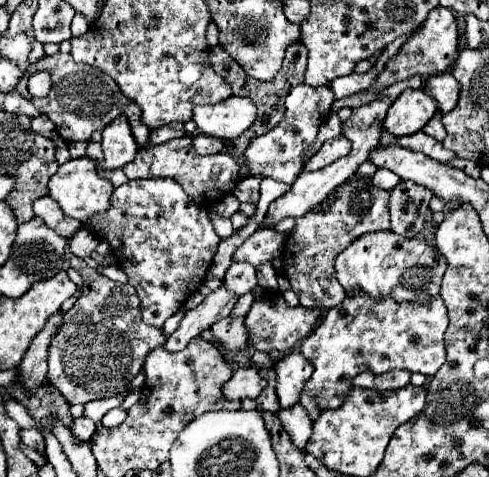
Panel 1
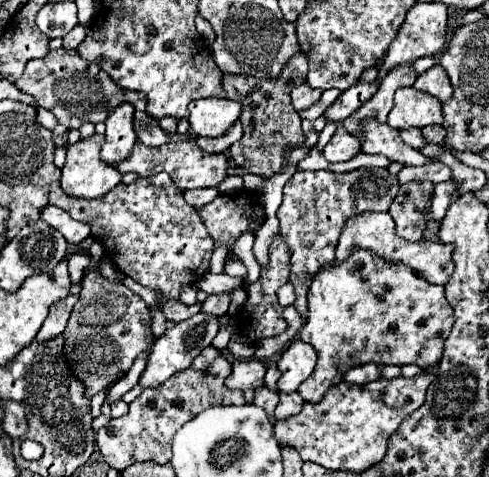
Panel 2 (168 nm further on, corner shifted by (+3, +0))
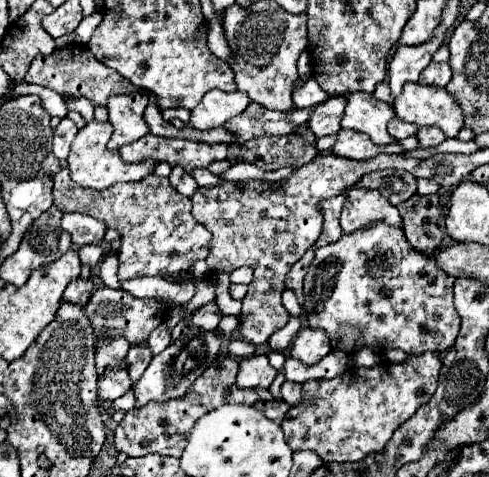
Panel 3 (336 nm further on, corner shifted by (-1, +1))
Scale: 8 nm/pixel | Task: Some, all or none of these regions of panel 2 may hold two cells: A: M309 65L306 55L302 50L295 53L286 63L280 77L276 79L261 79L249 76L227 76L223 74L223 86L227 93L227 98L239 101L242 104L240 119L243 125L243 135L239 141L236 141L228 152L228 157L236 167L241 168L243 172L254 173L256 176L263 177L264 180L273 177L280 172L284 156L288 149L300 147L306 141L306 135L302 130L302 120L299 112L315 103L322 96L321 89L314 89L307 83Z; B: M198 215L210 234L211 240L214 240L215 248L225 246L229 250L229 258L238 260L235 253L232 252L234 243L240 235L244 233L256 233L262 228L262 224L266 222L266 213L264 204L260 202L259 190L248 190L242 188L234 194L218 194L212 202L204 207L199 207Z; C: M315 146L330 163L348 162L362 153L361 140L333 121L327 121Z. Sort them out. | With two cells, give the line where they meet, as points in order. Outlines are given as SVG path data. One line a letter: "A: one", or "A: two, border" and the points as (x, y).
A: two, border (306, 82), (297, 85), (289, 93), (291, 104), (298, 112)
B: one
C: two, border (340, 124), (322, 148), (323, 151)

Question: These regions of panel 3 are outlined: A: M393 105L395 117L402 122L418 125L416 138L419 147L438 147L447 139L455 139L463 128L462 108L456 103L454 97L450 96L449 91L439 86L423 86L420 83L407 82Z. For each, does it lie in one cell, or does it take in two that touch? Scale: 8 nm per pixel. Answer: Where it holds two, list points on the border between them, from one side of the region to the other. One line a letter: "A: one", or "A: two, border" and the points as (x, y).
A: two, border (419, 127), (434, 125), (447, 138)

